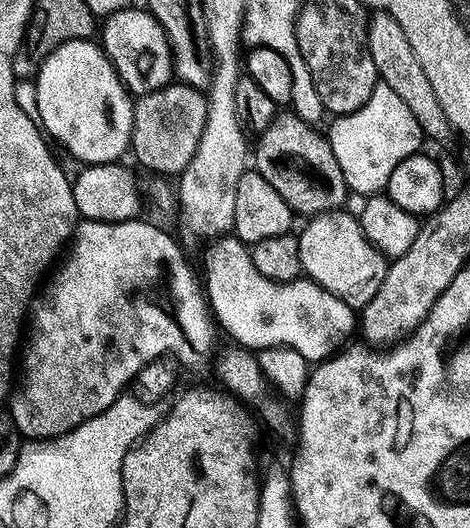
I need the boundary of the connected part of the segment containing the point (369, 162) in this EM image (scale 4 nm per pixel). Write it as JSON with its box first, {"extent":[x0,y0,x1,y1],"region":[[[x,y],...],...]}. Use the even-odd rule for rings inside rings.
{"extent":[326,84,422,195],"region":[[[376,84],[370,99],[366,99],[358,111],[337,116],[333,121],[336,122],[326,129],[326,136],[332,144],[334,159],[338,159],[338,167],[342,167],[342,175],[353,194],[376,195],[387,190],[394,167],[398,167],[402,159],[421,152],[422,132],[418,119],[386,84]]]}

